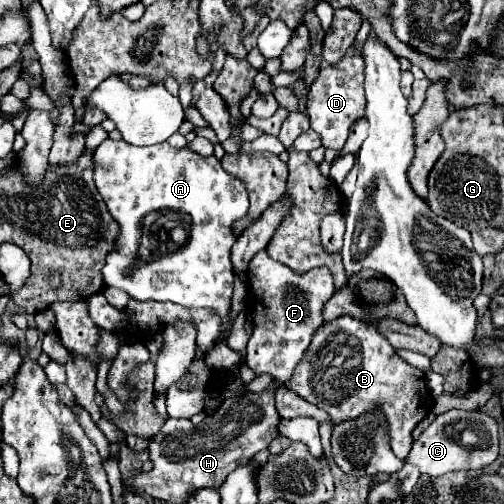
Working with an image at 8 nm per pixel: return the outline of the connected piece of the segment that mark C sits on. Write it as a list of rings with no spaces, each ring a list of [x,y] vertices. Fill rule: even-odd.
[[[450,410],[440,416],[420,434],[420,438],[412,444],[412,450],[406,458],[408,464],[416,466],[422,474],[430,476],[444,476],[454,470],[478,470],[488,464],[492,464],[498,456],[498,424],[494,418],[490,418],[484,412],[466,412],[466,410]],[[474,424],[476,434],[476,446],[464,446],[460,444],[460,434]]]

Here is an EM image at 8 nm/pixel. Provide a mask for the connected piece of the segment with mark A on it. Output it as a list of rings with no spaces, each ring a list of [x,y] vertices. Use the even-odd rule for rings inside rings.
[[[104,140],[94,150],[94,180],[108,212],[120,226],[116,248],[108,252],[102,268],[106,286],[120,288],[138,300],[176,302],[180,306],[208,306],[222,314],[222,336],[228,330],[228,308],[232,296],[232,246],[238,236],[232,228],[234,222],[248,216],[248,190],[246,184],[228,174],[216,156],[202,156],[188,146],[174,148],[168,142],[148,148],[130,146],[124,140]],[[156,210],[188,212],[192,230],[188,244],[176,254],[164,254],[146,264],[140,262],[140,222],[148,212]]]

